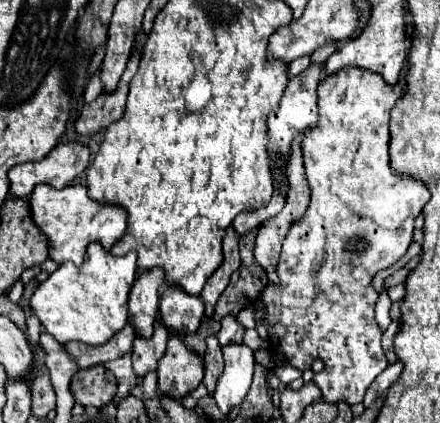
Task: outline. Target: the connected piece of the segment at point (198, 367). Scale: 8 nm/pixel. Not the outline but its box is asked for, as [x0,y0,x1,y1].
[157,333,203,401]

